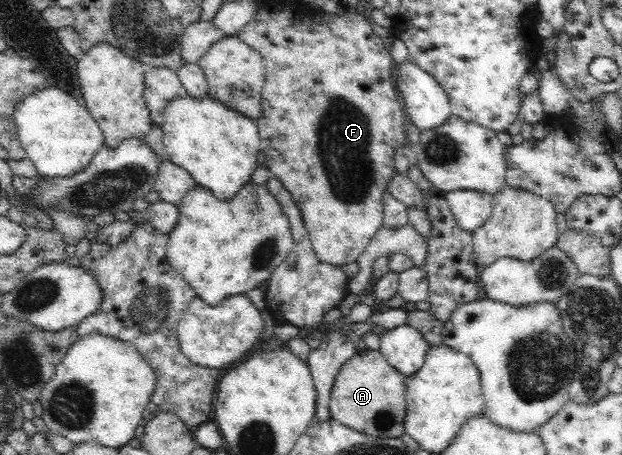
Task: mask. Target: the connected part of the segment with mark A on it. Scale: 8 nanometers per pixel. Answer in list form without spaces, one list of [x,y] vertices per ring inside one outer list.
[[[362,347],[344,366],[332,386],[331,418],[361,434],[380,438],[398,438],[405,433],[405,376],[390,366],[380,351]]]

